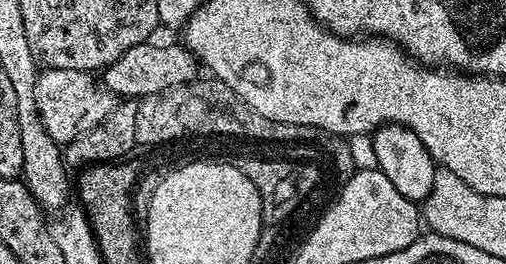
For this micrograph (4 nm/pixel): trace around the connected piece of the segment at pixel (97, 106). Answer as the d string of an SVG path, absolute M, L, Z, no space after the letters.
M44 69L36 79L36 112L44 130L58 143L67 143L98 127L117 106L113 94L94 85L83 69Z

